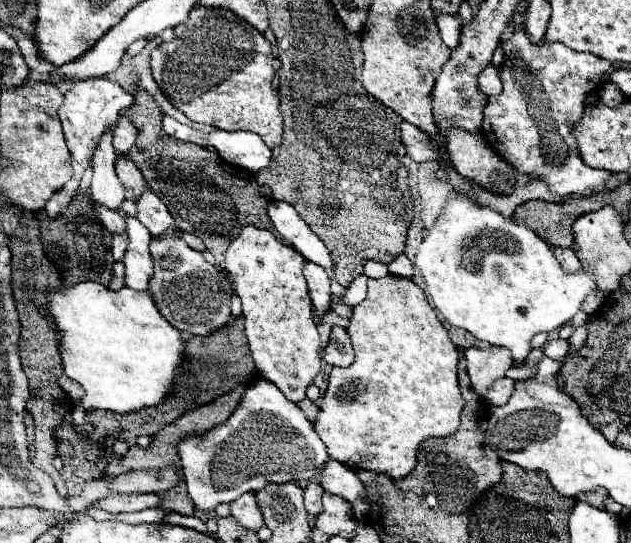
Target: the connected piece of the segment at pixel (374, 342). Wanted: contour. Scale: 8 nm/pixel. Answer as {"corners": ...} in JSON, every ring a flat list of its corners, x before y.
{"corners":[[387,276,387,278,379,278,379,280,369,280,369,292,367,298,357,304,353,308,353,316,351,316,351,324,347,328,349,336,351,336,351,344,355,350,355,362,347,368,333,368,329,374,329,386,327,392,323,394,323,398,319,398,317,406,319,406,319,418,315,422,315,432,319,434,319,438,323,440,323,444,327,446,329,458,337,460,349,468,355,470,373,470,373,472,381,472,381,474,389,474,391,478,405,478,417,464,417,446,431,438,431,436,449,436,455,434,459,428,459,414,463,408,463,398,459,392,459,382,457,382,457,362,459,362,459,354,455,344,451,342,445,326,439,322,439,318,435,316,435,310,427,304,427,298,423,294,423,290,409,278,399,278,399,276]]}

